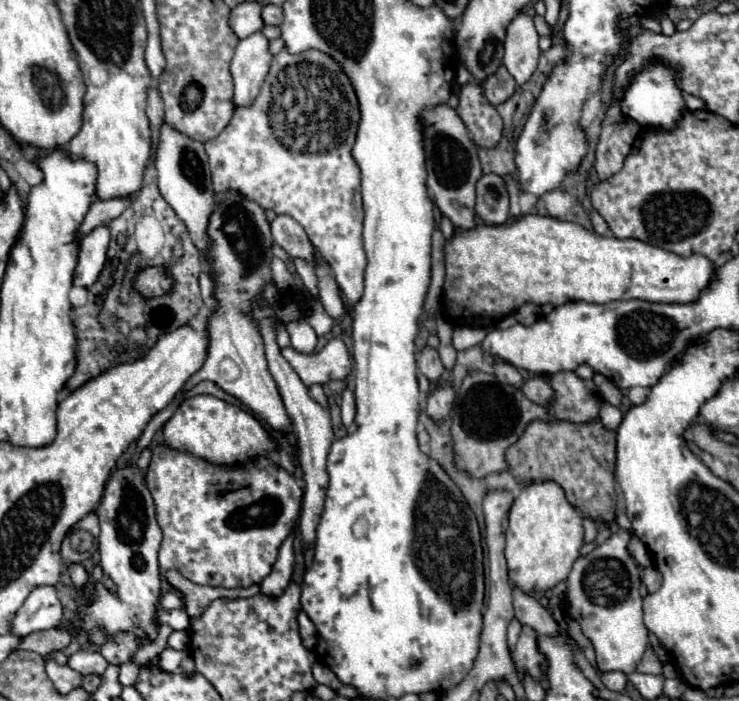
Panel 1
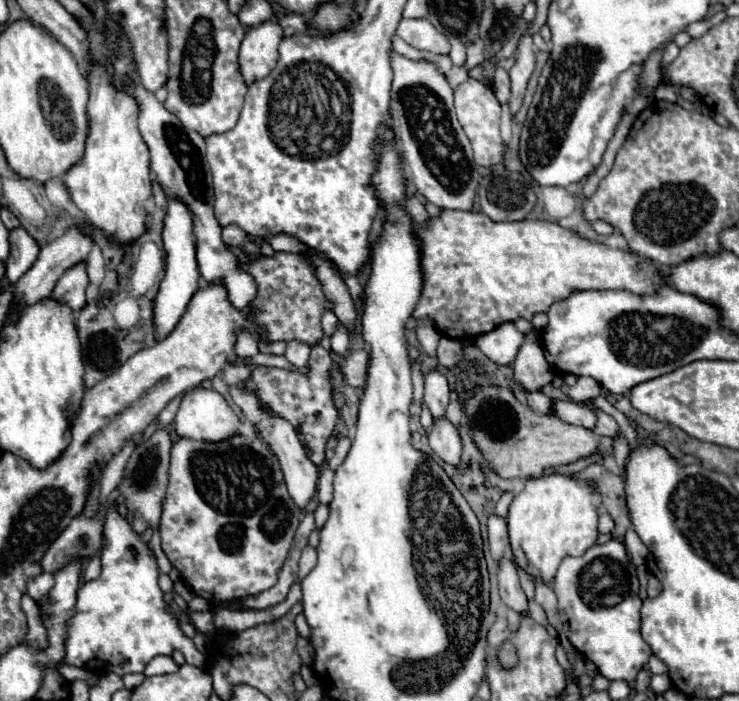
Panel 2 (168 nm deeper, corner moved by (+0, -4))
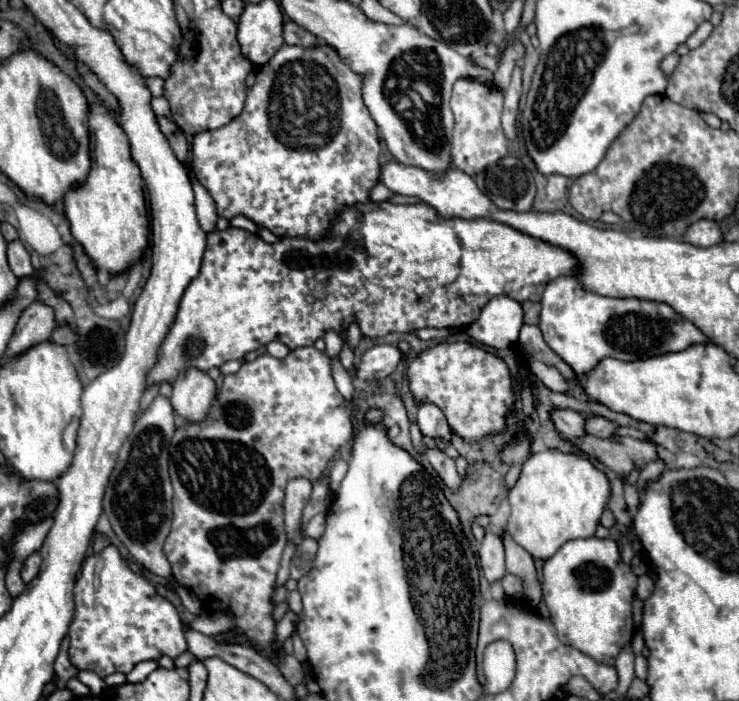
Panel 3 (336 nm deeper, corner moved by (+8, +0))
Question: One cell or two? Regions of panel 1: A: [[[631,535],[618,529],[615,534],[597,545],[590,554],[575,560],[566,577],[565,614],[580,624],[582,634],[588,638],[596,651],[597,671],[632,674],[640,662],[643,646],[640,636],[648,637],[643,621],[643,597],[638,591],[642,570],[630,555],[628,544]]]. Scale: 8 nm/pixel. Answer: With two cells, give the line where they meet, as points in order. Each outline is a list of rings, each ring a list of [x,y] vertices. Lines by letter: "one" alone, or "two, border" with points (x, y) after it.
A: one

